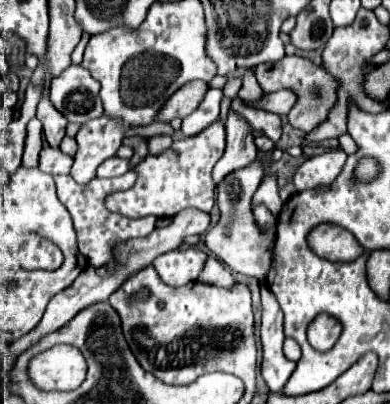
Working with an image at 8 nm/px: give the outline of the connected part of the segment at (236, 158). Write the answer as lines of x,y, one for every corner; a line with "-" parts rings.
230,113
228,119
226,119
226,151
222,155
222,159
216,163
214,171
212,171
212,179
214,179
214,185
218,185
226,175
250,165
254,159
256,159
256,147
254,147
254,135
252,135
252,129
250,125

